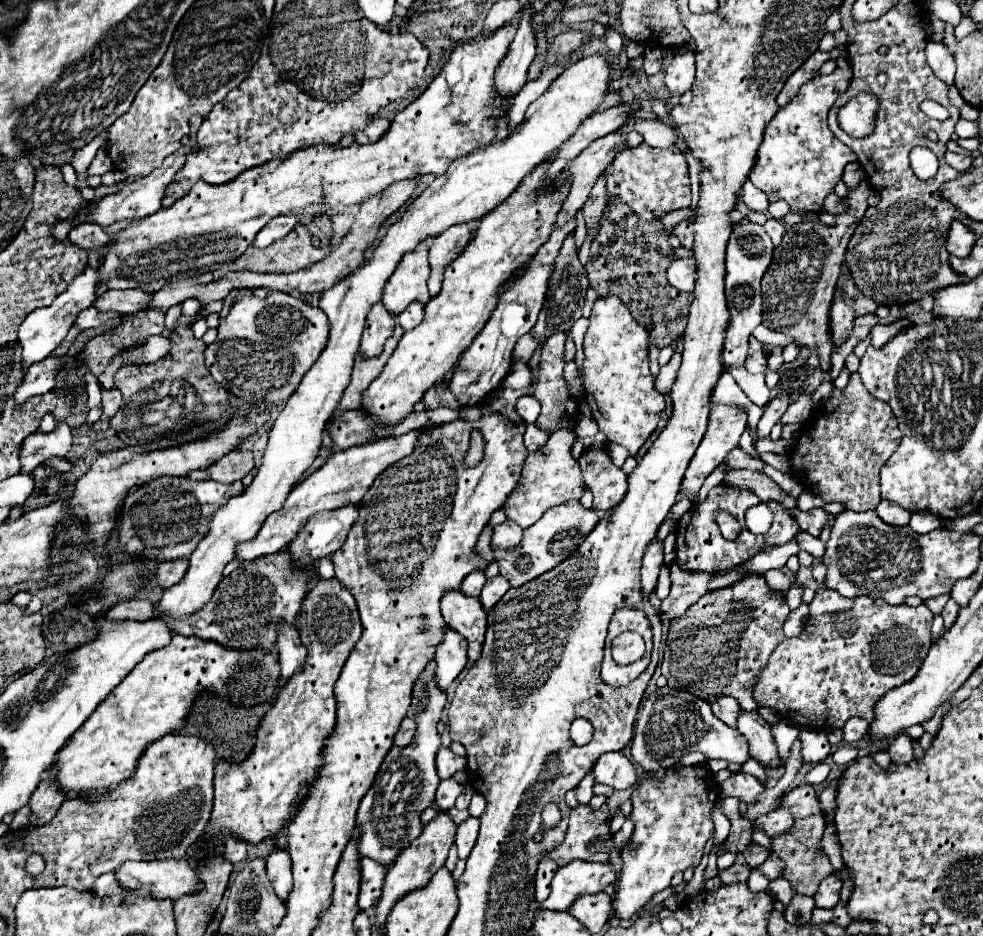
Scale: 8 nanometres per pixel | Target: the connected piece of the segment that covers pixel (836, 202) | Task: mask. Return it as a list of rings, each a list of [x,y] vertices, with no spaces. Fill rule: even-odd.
[[[831,193],[831,195],[825,199],[825,205],[823,205],[823,209],[825,209],[827,213],[841,215],[841,213],[845,213],[845,201],[843,201],[843,199],[839,199],[835,193]]]

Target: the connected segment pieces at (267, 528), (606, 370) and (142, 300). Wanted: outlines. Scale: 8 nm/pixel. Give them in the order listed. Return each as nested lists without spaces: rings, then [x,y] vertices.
[[[409,431],[401,437],[389,437],[389,439],[381,439],[375,443],[367,443],[367,445],[351,447],[347,451],[333,453],[329,457],[329,461],[319,471],[315,471],[303,483],[297,483],[293,487],[285,505],[267,517],[259,535],[253,541],[241,543],[241,547],[237,547],[237,559],[253,561],[253,559],[259,559],[265,555],[275,555],[295,539],[301,523],[305,523],[305,519],[313,517],[317,511],[345,507],[347,503],[353,503],[353,505],[361,503],[365,491],[371,487],[371,483],[377,479],[377,475],[383,469],[387,469],[391,463],[411,455],[415,443],[417,443],[417,431]]]
[[[615,295],[599,297],[589,317],[591,325],[583,339],[583,387],[593,419],[609,439],[635,455],[659,423],[665,397],[655,391],[649,371],[649,333],[635,321],[629,307]]]
[[[125,289],[125,291],[105,291],[97,297],[99,311],[119,311],[123,315],[133,315],[151,307],[151,293],[143,289]]]

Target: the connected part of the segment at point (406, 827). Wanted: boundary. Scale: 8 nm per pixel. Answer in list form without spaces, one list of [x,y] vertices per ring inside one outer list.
[[[429,661],[413,686],[411,707],[417,712],[415,741],[403,749],[395,745],[391,747],[385,761],[381,763],[375,783],[363,797],[357,813],[357,825],[361,829],[359,851],[365,857],[371,857],[383,863],[385,867],[391,865],[397,859],[397,855],[421,835],[423,825],[419,821],[419,815],[423,809],[433,805],[435,791],[441,781],[435,771],[435,753],[441,745],[441,739],[437,733],[437,721],[441,719],[443,707],[447,703],[447,695],[443,689],[439,689],[435,681],[435,667],[437,663]]]

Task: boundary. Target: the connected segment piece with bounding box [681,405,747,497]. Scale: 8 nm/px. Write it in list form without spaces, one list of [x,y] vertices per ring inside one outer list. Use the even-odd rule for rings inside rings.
[[[713,405],[711,407],[707,433],[705,433],[705,437],[703,437],[697,453],[693,455],[689,467],[687,467],[687,473],[685,473],[685,479],[683,479],[683,485],[681,485],[681,497],[689,497],[689,495],[699,493],[699,489],[701,489],[703,481],[709,477],[709,473],[717,465],[721,465],[725,461],[725,457],[729,455],[731,449],[737,447],[739,437],[743,435],[745,427],[747,427],[747,413],[739,405]]]

